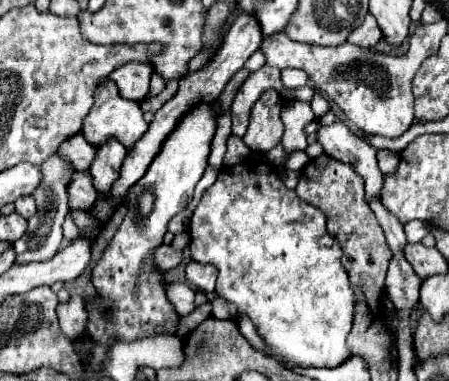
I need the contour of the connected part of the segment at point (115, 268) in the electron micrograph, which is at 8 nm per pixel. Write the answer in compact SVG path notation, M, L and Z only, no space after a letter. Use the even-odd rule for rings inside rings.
M200 105L188 111L176 131L166 139L160 155L154 159L156 169L148 167L146 175L136 181L128 191L128 213L112 237L110 245L102 253L100 261L92 269L92 285L96 297L86 299L88 335L100 345L114 345L118 341L136 341L152 335L174 335L178 331L178 319L174 305L166 297L164 273L154 267L154 249L162 245L170 219L180 213L194 193L194 185L200 181L210 155L210 141L216 131L216 115L212 105ZM102 311L110 311L110 319Z

